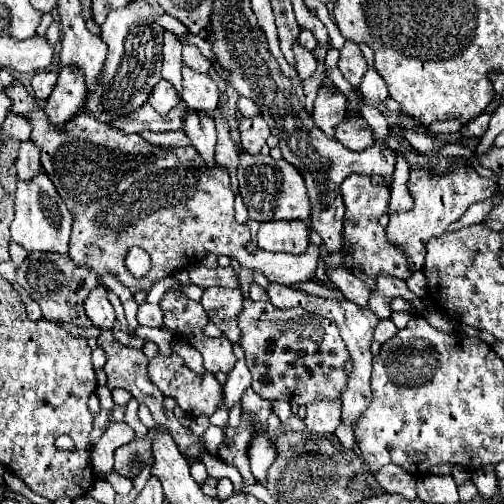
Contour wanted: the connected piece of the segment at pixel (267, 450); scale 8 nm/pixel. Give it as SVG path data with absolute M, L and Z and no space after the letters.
M256 429L254 435L252 435L252 441L248 445L248 461L250 461L252 475L256 477L256 481L260 485L266 485L268 469L274 463L276 457L278 457L278 449L276 449L274 441L270 439L268 431Z

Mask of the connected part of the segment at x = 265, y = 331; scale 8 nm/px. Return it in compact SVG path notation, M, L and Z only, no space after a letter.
M244 299L238 327L246 365L252 373L252 389L260 397L310 405L316 399L336 399L346 389L348 373L342 365L348 351L330 319L302 311L302 307L278 309L270 301Z

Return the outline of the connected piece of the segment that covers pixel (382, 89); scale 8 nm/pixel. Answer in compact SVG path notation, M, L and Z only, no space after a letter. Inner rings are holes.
M368 69L366 75L362 77L362 83L360 83L360 93L364 97L364 101L368 103L378 103L378 101L384 101L388 97L388 89L386 89L386 83L384 79L376 73L376 69Z

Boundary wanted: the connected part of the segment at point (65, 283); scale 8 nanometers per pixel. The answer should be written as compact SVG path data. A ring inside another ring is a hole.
M28 253L26 261L16 269L18 285L40 305L42 317L48 321L70 321L78 327L92 327L84 313L84 299L98 285L98 275L90 267L78 267L70 255L58 253Z

